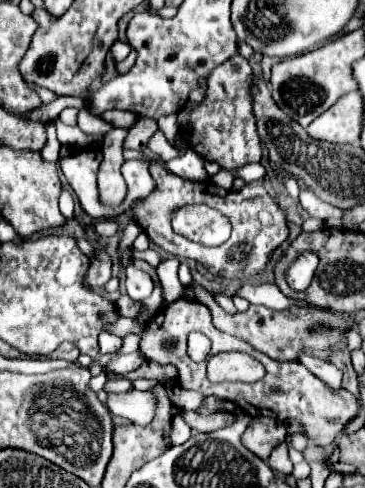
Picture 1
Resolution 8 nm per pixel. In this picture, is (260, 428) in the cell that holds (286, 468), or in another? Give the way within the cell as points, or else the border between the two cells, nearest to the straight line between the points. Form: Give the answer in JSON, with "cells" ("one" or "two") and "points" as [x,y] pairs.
{"cells":"two","points":[[267,462],[267,460],[270,458],[270,455],[272,454],[272,451],[278,445],[280,445],[280,443],[285,442]]}

